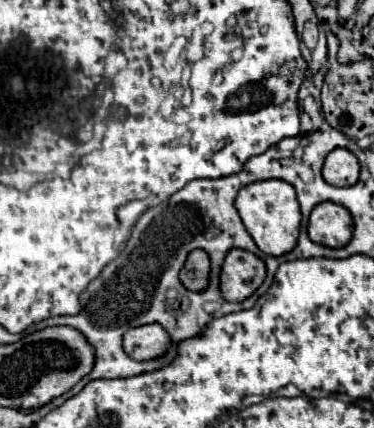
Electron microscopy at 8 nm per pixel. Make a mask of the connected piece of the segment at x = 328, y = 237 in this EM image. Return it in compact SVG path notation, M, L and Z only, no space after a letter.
M323 201L311 211L307 233L313 243L325 247L343 247L351 239L353 219L345 207Z

